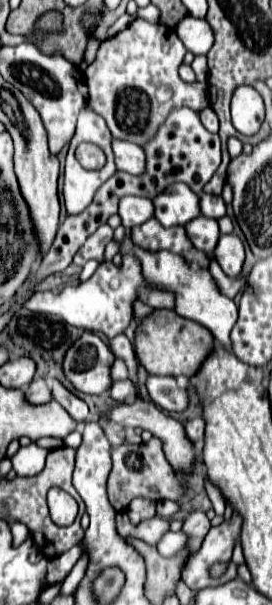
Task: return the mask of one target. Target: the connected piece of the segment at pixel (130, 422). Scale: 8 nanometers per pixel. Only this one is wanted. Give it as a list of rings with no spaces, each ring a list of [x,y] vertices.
[[[139,400],[135,404],[115,404],[105,412],[105,416],[121,422],[123,426],[139,426],[161,438],[165,456],[175,470],[189,472],[193,460],[197,458],[193,444],[185,438],[183,424],[171,418],[167,412],[159,410],[151,400]]]

